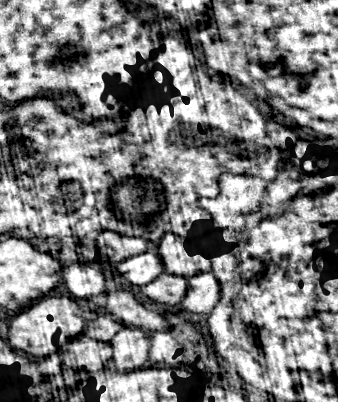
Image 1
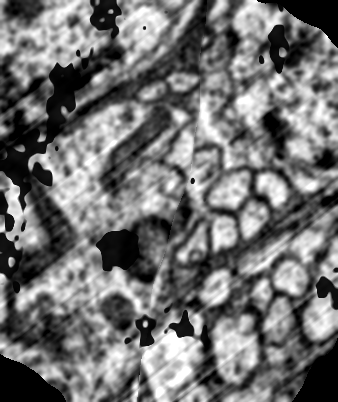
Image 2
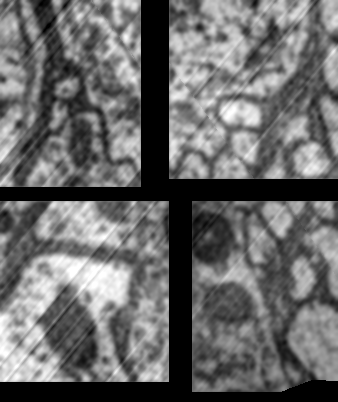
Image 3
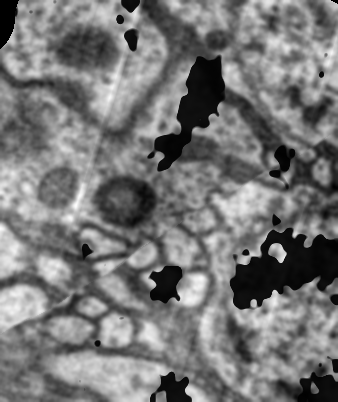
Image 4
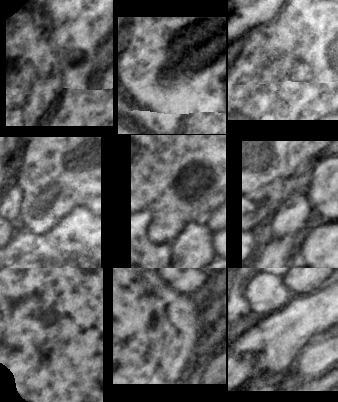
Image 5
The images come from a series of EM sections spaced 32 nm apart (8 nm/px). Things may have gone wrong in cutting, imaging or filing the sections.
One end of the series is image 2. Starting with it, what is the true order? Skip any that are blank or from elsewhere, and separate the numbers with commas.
2, 1, 4, 3, 5

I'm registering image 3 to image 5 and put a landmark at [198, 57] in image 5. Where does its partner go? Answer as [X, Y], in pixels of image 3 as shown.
[78, 321]

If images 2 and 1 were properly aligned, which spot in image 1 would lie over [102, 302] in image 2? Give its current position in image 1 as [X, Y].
[68, 179]

